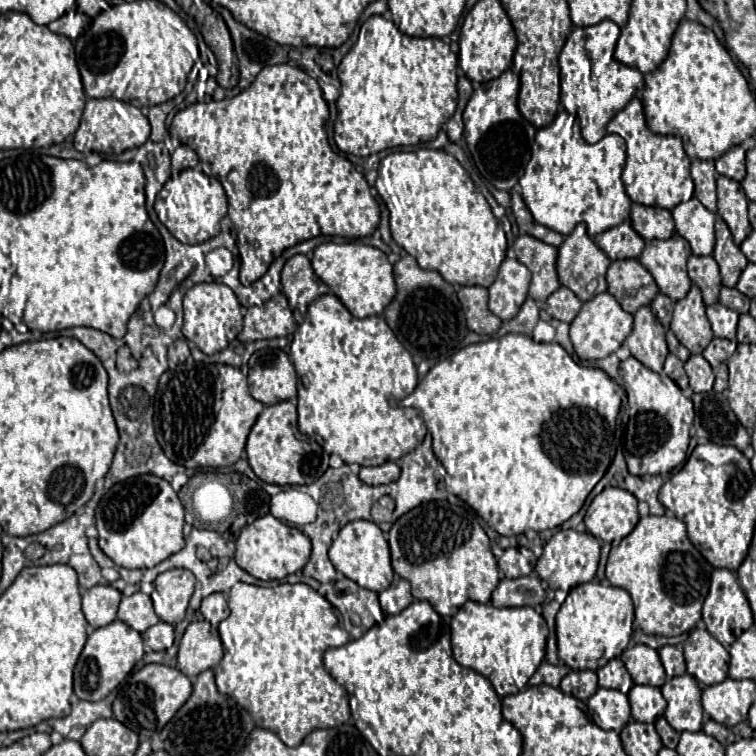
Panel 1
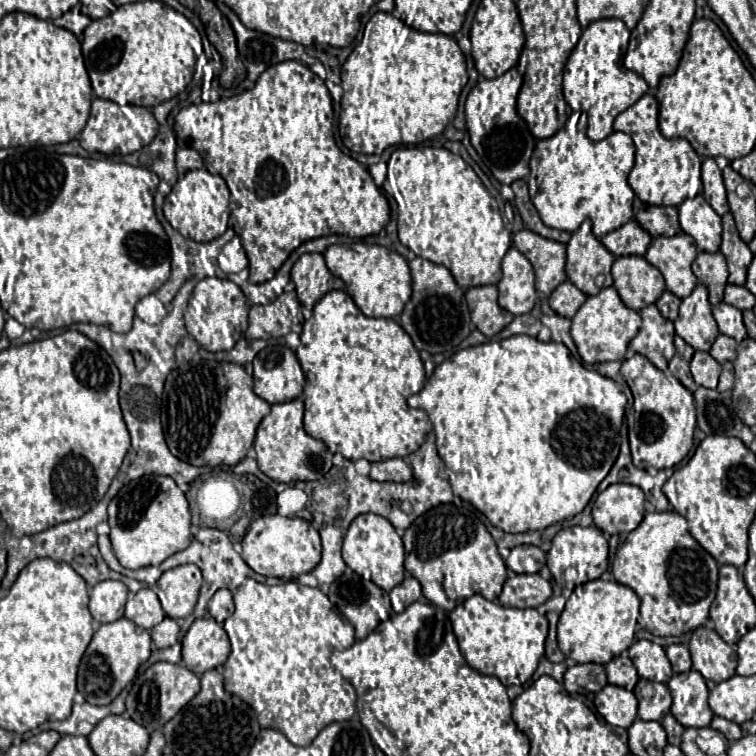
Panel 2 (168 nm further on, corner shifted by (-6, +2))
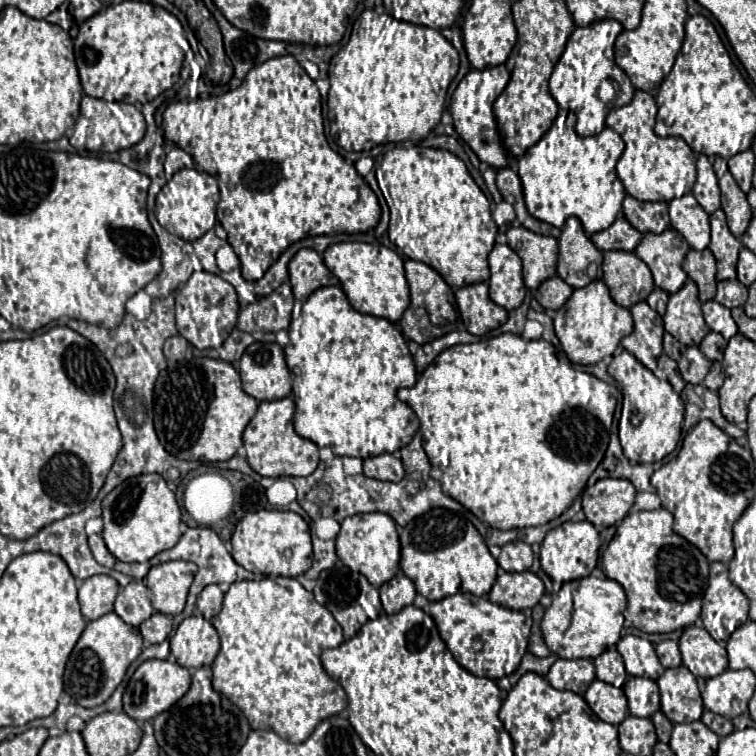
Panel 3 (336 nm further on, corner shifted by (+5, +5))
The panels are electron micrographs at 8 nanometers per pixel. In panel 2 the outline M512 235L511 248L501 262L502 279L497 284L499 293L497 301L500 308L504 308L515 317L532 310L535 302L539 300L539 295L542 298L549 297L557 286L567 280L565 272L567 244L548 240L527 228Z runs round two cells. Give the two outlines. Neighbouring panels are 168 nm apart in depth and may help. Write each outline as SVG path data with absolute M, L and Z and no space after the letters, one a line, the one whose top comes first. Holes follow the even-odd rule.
M527 228L512 235L512 244L532 263L538 295L549 297L557 286L567 280L567 244L548 240Z
M512 244L501 262L501 268L502 279L497 284L500 308L514 317L526 314L539 300L532 263Z

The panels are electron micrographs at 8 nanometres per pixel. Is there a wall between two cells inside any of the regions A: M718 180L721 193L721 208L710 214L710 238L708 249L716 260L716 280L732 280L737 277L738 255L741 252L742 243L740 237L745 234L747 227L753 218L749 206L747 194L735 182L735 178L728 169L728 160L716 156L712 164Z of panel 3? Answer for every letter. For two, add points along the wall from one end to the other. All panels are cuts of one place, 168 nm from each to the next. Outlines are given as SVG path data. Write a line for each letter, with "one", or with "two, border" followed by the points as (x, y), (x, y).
A: two, border (721, 208), (725, 215), (728, 229), (739, 239)

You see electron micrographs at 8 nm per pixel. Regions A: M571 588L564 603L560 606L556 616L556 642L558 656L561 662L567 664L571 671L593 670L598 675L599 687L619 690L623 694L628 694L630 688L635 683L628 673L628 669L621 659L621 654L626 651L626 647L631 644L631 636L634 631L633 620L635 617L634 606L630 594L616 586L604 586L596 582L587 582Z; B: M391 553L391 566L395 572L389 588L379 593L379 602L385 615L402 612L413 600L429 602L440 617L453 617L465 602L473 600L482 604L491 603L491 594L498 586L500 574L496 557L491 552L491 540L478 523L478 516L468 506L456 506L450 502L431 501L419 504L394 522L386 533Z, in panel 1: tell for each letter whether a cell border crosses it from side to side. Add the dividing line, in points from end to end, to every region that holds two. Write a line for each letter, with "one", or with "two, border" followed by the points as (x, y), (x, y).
A: two, border (620, 657), (616, 656), (594, 670)
B: two, border (395, 575), (400, 575), (409, 583), (411, 595), (415, 599)

